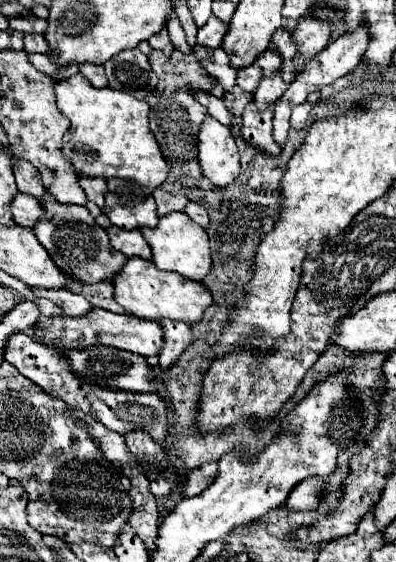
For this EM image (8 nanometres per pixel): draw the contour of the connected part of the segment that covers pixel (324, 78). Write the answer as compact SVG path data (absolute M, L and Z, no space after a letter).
M360 25L354 33L350 35L342 35L338 39L334 39L330 43L330 49L322 51L320 55L316 55L308 65L304 68L304 71L288 85L288 89L284 91L284 95L276 101L276 109L274 109L274 139L278 141L278 145L284 145L284 139L288 137L288 129L290 129L290 113L296 107L306 101L306 97L314 91L320 91L324 86L331 84L332 81L336 81L338 77L346 75L346 69L354 71L358 61L362 59L364 51L366 51L366 45L368 45L368 29L364 25Z

